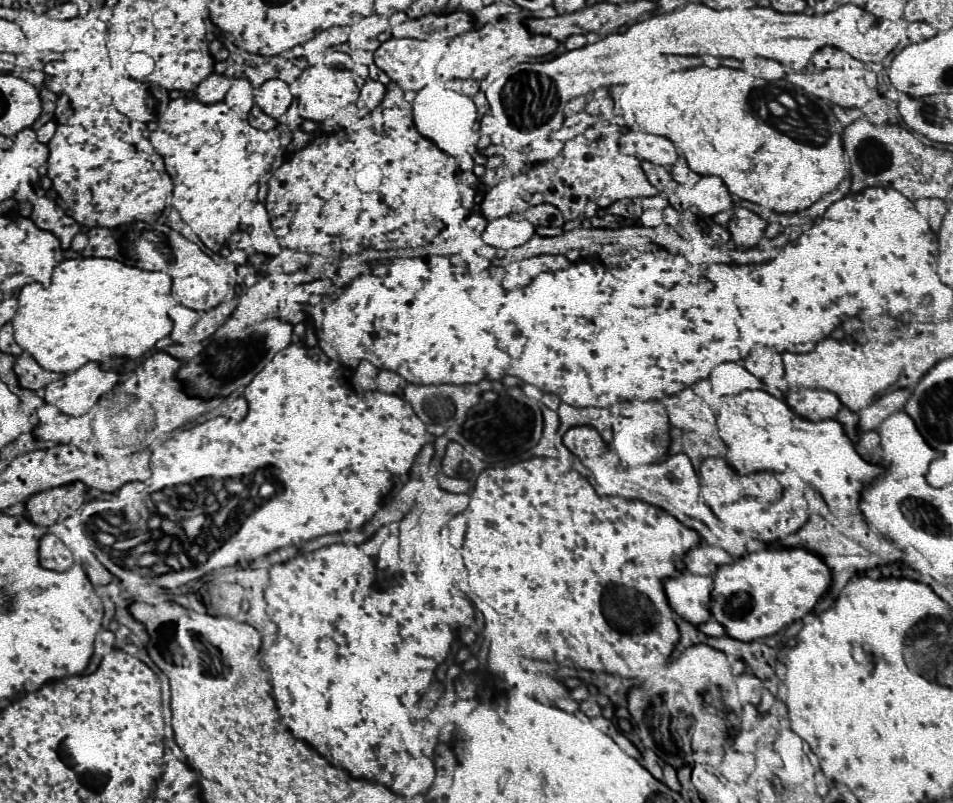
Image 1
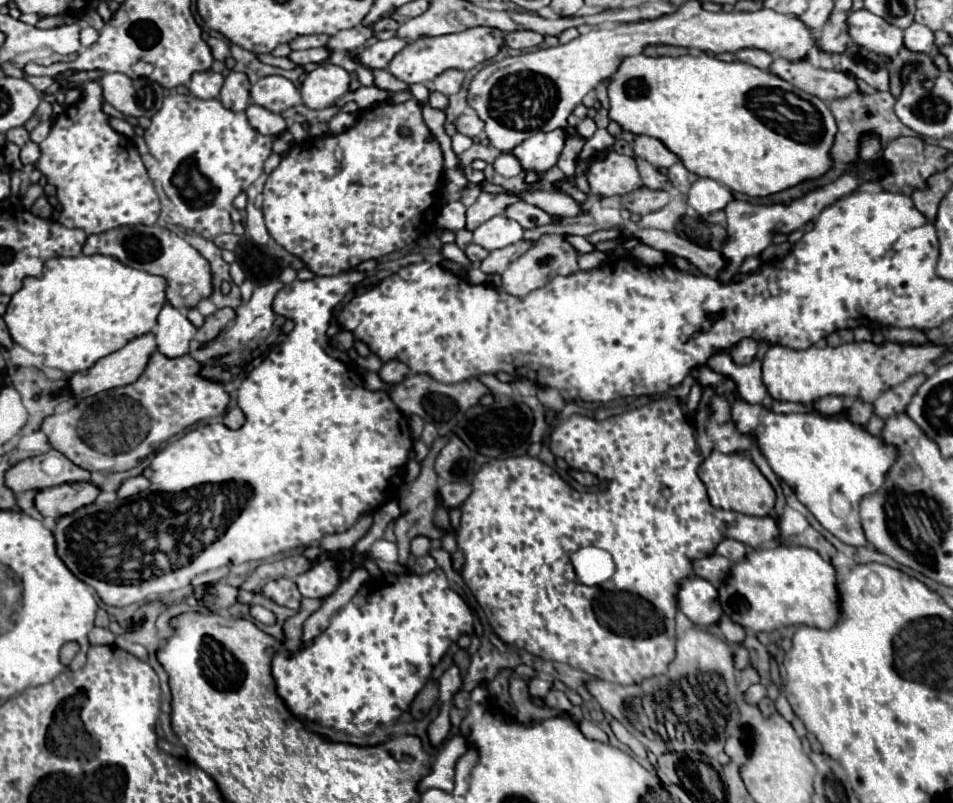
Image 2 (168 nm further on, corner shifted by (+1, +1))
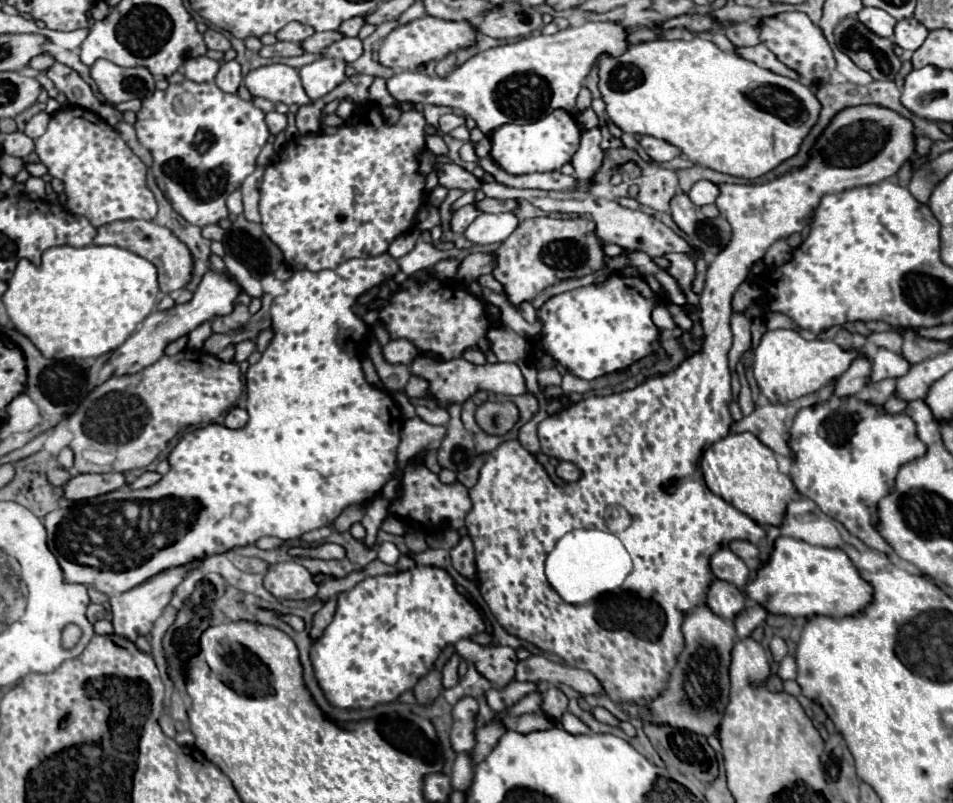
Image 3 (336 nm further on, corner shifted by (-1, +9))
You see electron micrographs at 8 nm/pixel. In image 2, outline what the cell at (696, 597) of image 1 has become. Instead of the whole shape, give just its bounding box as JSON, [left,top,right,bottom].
[678,578,722,626]

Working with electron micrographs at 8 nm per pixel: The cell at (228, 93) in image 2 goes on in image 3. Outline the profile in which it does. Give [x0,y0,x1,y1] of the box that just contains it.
[214,60,244,94]

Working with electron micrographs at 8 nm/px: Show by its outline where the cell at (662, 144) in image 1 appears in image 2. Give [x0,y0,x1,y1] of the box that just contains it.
[632,136,678,168]

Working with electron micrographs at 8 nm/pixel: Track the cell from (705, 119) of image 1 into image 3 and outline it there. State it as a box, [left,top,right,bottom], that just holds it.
[598,36,822,180]

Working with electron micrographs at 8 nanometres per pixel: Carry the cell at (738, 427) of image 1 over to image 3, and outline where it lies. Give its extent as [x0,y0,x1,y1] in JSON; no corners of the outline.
[790,396,926,554]

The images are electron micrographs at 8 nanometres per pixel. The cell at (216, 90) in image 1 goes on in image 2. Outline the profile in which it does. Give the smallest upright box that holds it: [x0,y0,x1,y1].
[188,70,224,98]

